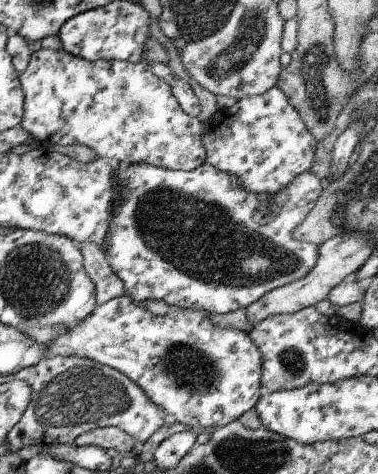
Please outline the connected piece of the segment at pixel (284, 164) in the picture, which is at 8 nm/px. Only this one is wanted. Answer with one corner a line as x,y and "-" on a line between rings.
278,86
270,88
262,95
242,98
229,108
219,109
203,125
203,145
207,152
205,162
215,166
218,171
235,174
241,185
250,192
273,195
287,187
294,177
314,169
313,160
318,140
310,134
299,112
292,108
286,94

